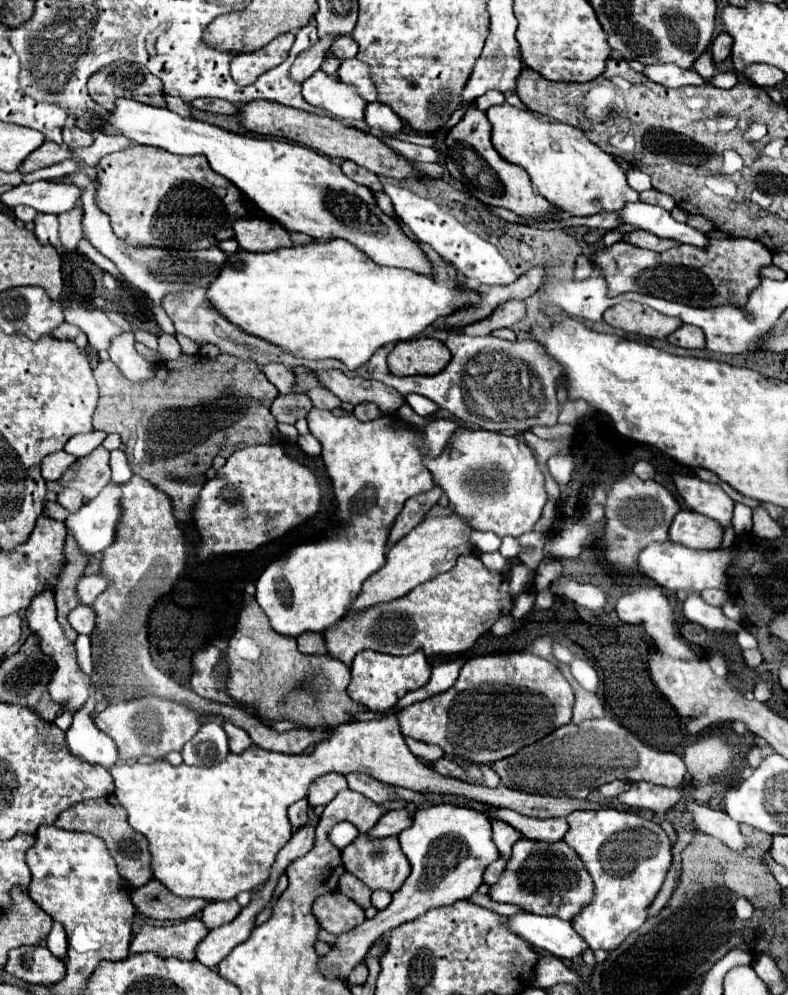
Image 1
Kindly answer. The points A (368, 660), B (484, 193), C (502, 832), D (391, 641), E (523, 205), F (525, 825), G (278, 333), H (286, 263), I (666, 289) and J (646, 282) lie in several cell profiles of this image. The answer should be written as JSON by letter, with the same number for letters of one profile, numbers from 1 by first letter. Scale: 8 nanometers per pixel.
{"A":1,"B":2,"C":3,"D":4,"E":2,"F":5,"G":6,"H":6,"I":7,"J":7}

